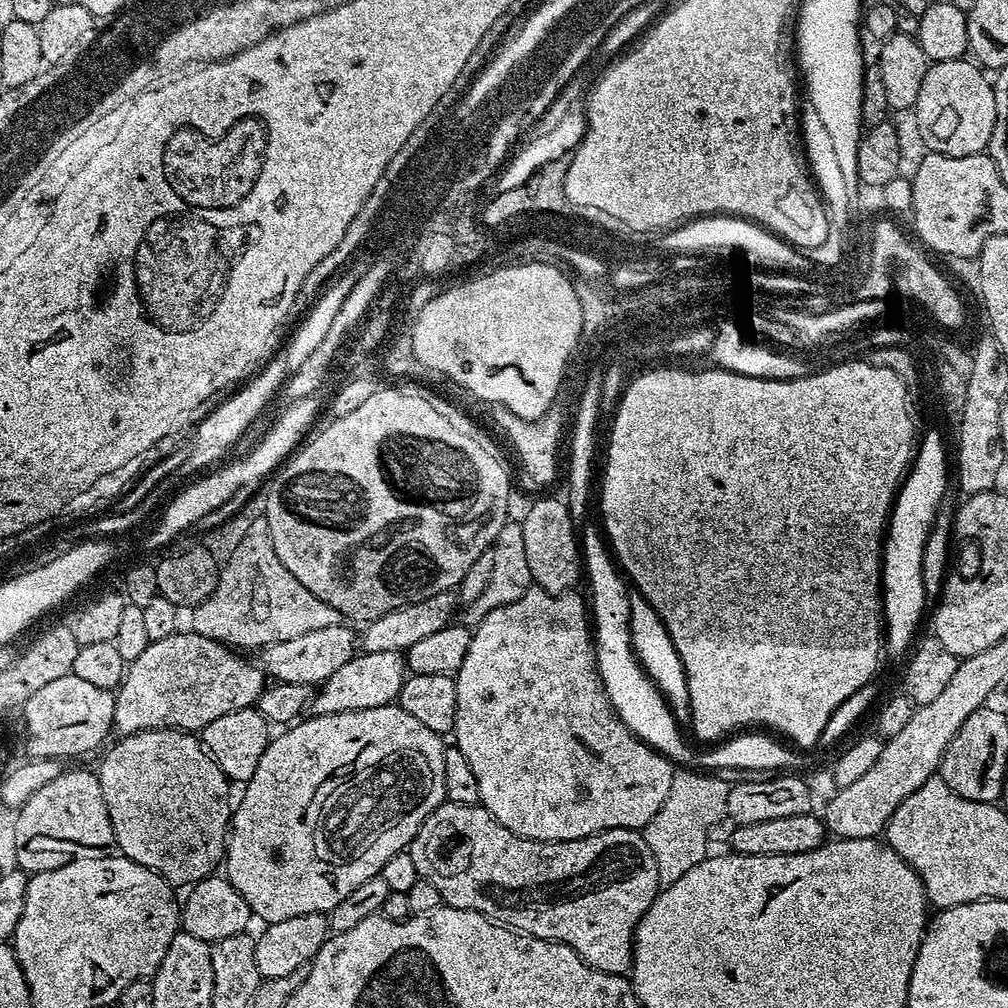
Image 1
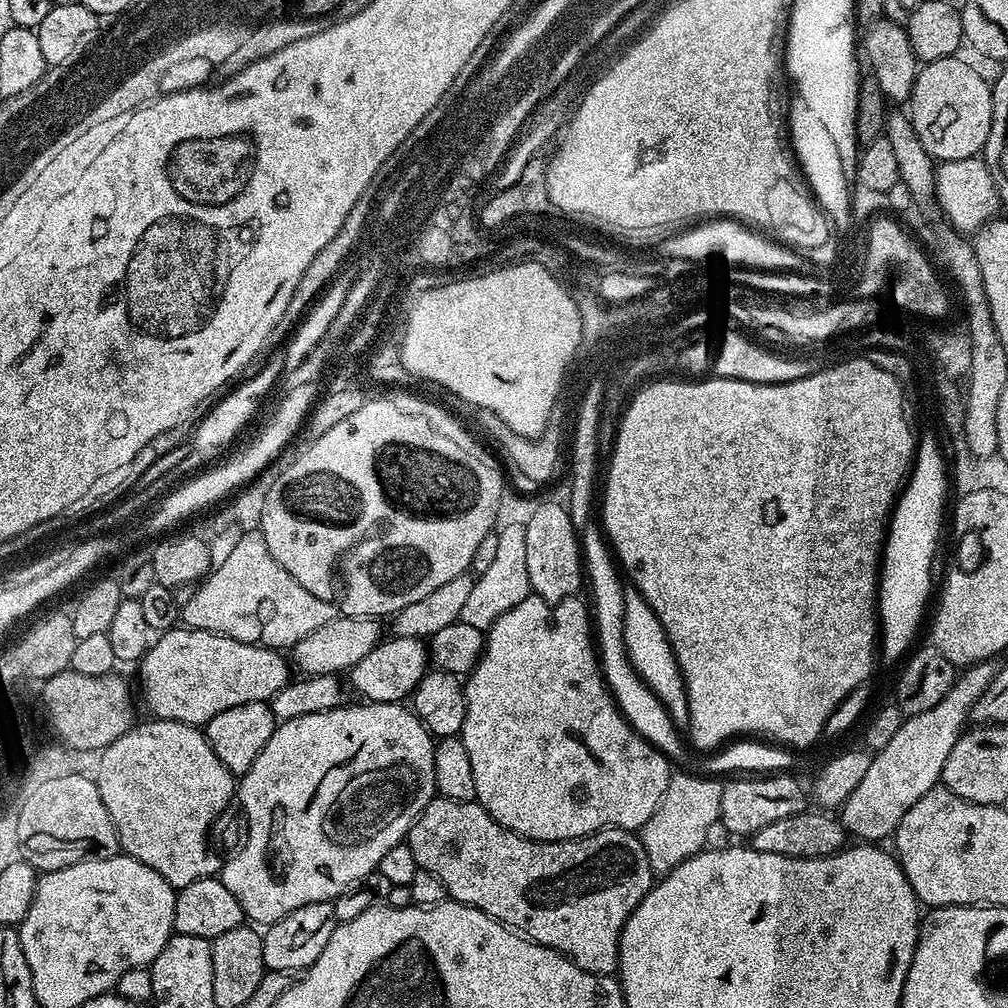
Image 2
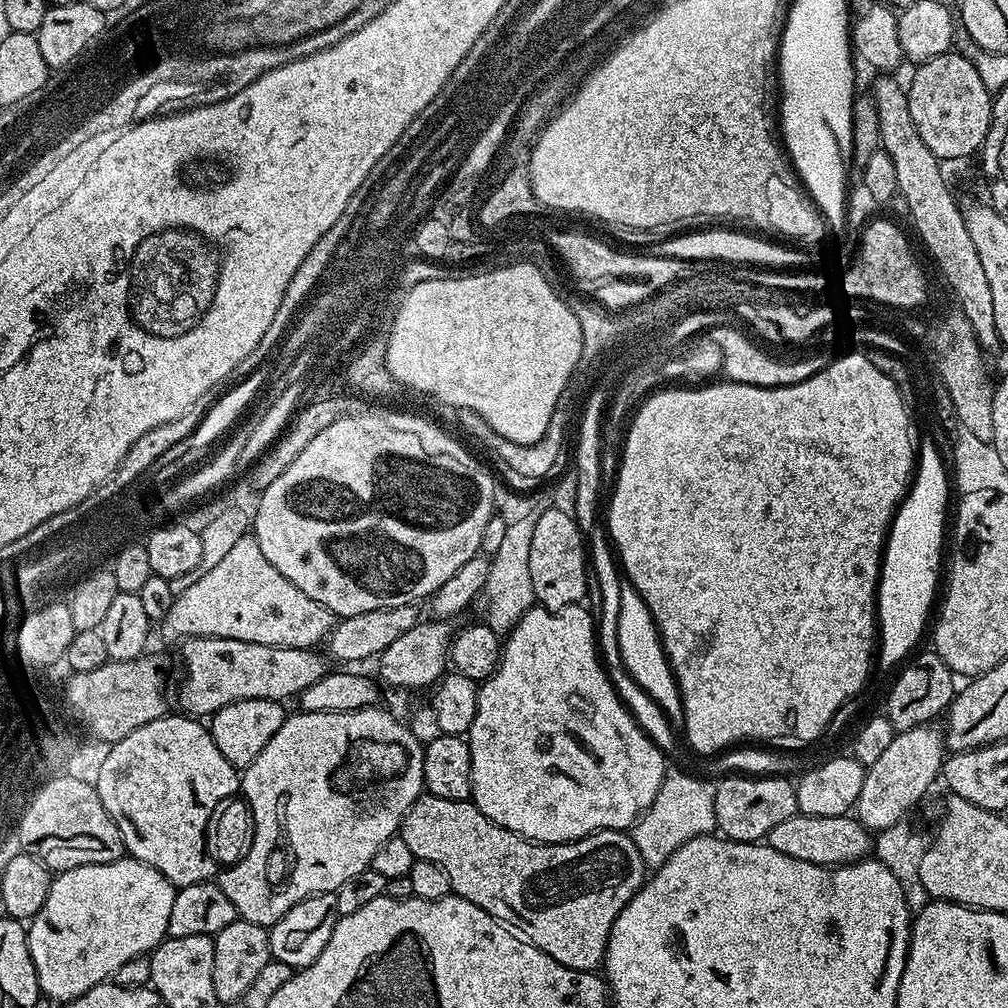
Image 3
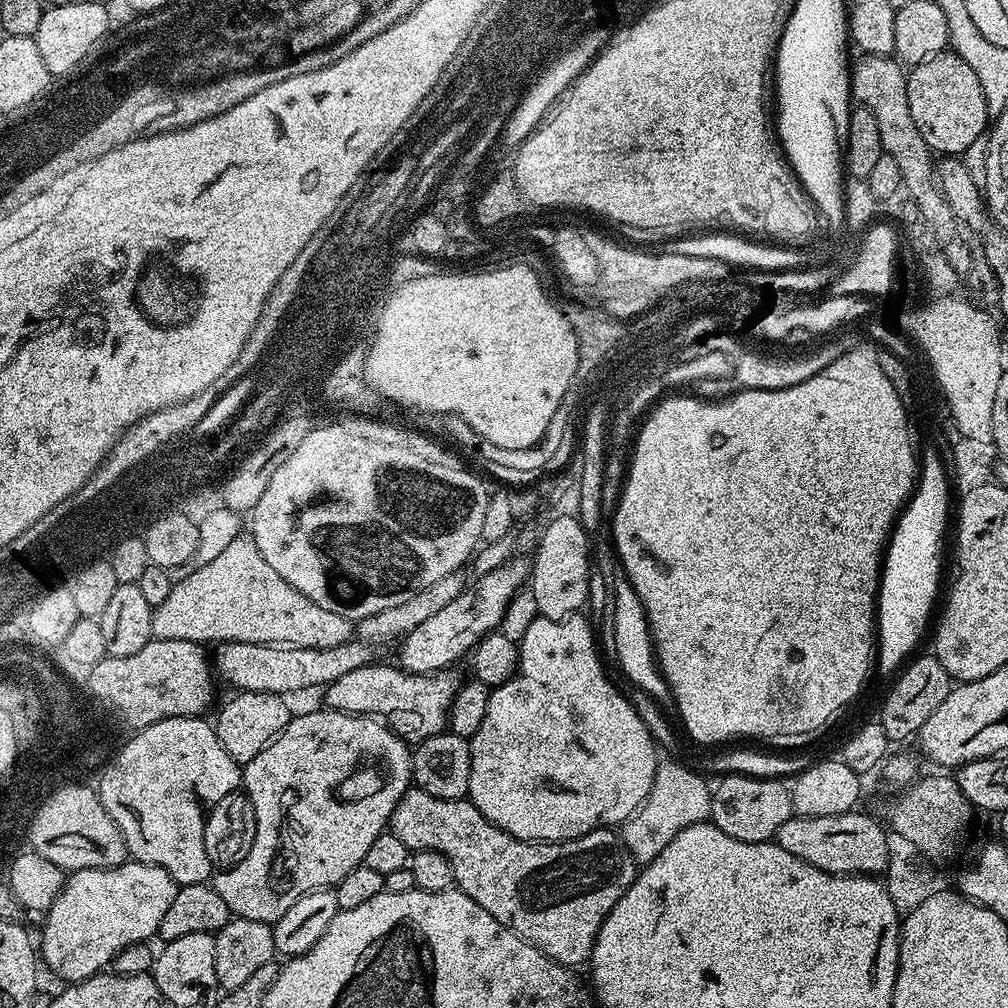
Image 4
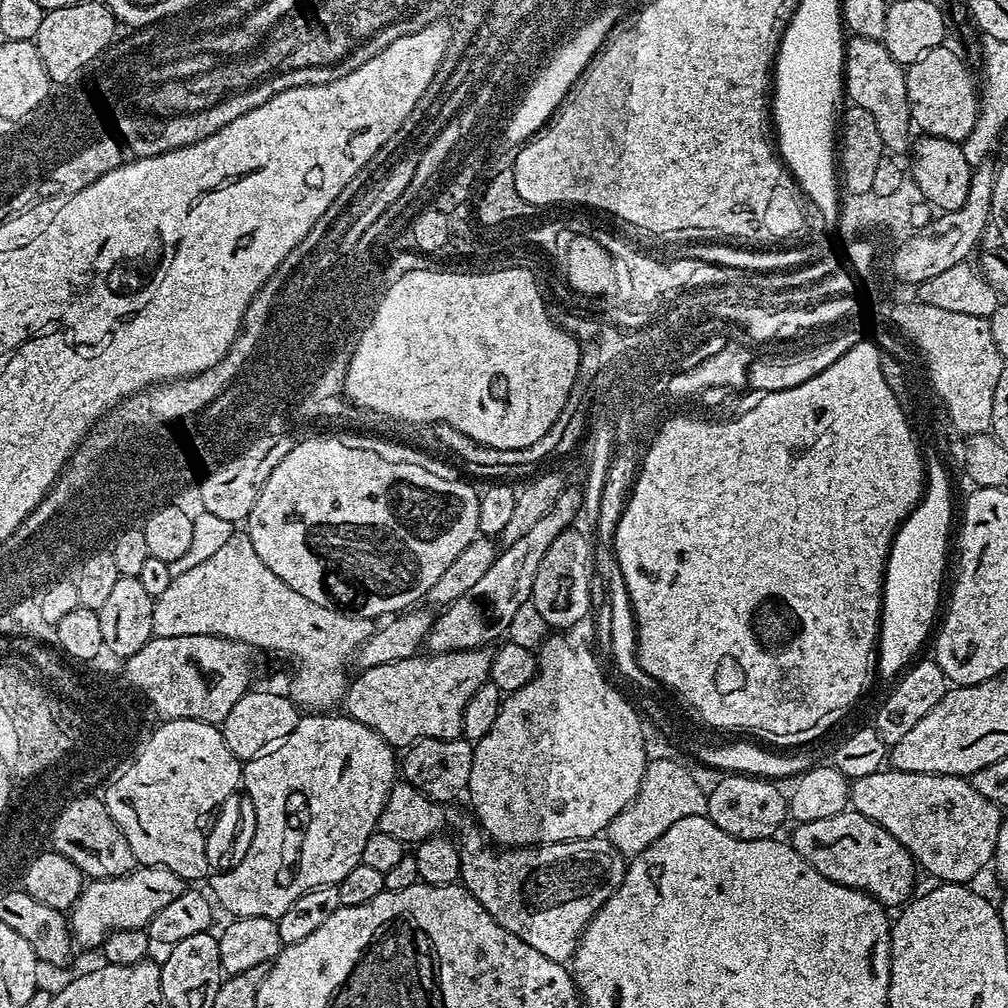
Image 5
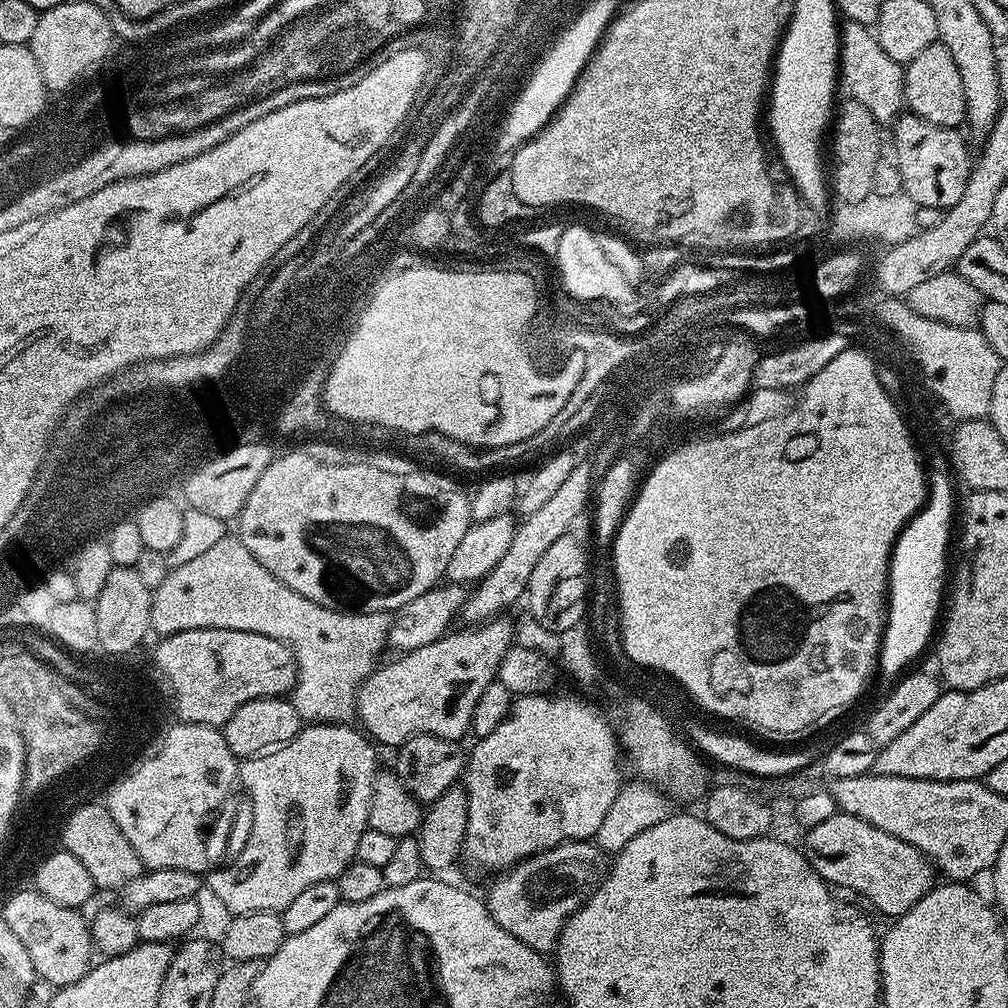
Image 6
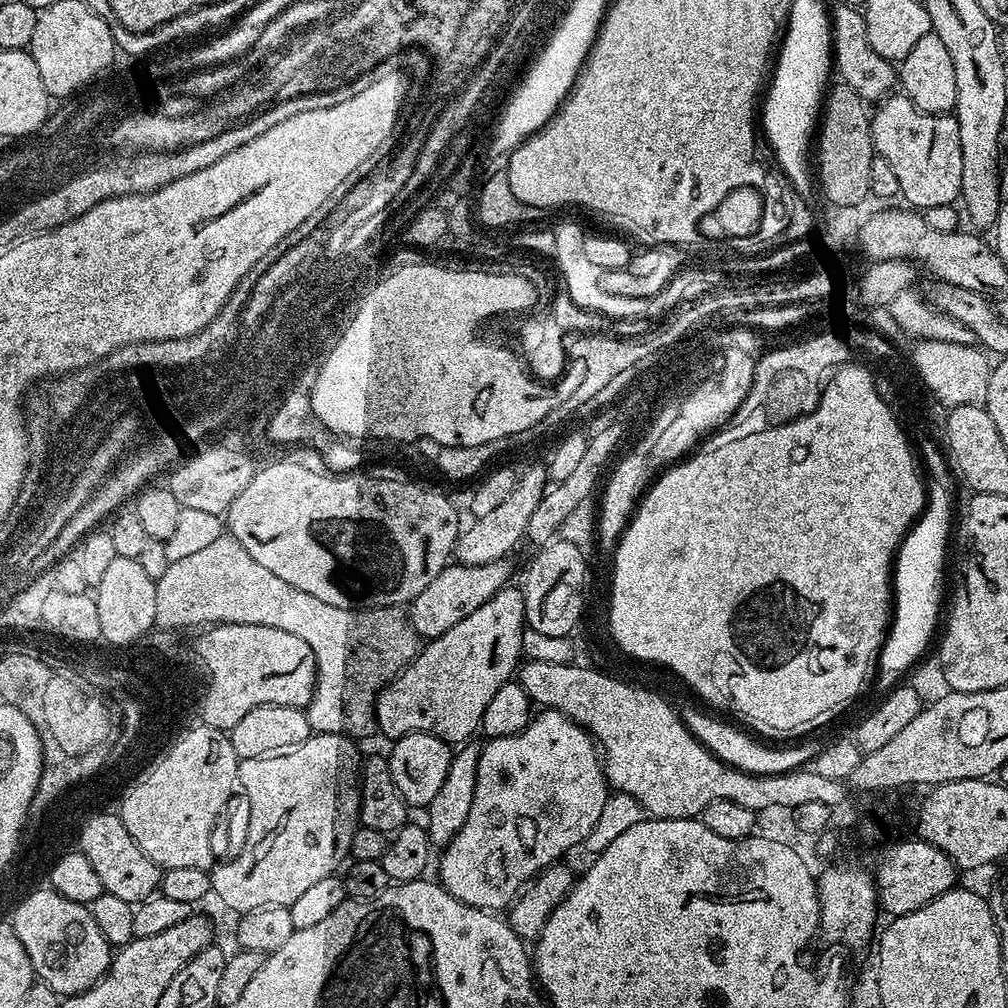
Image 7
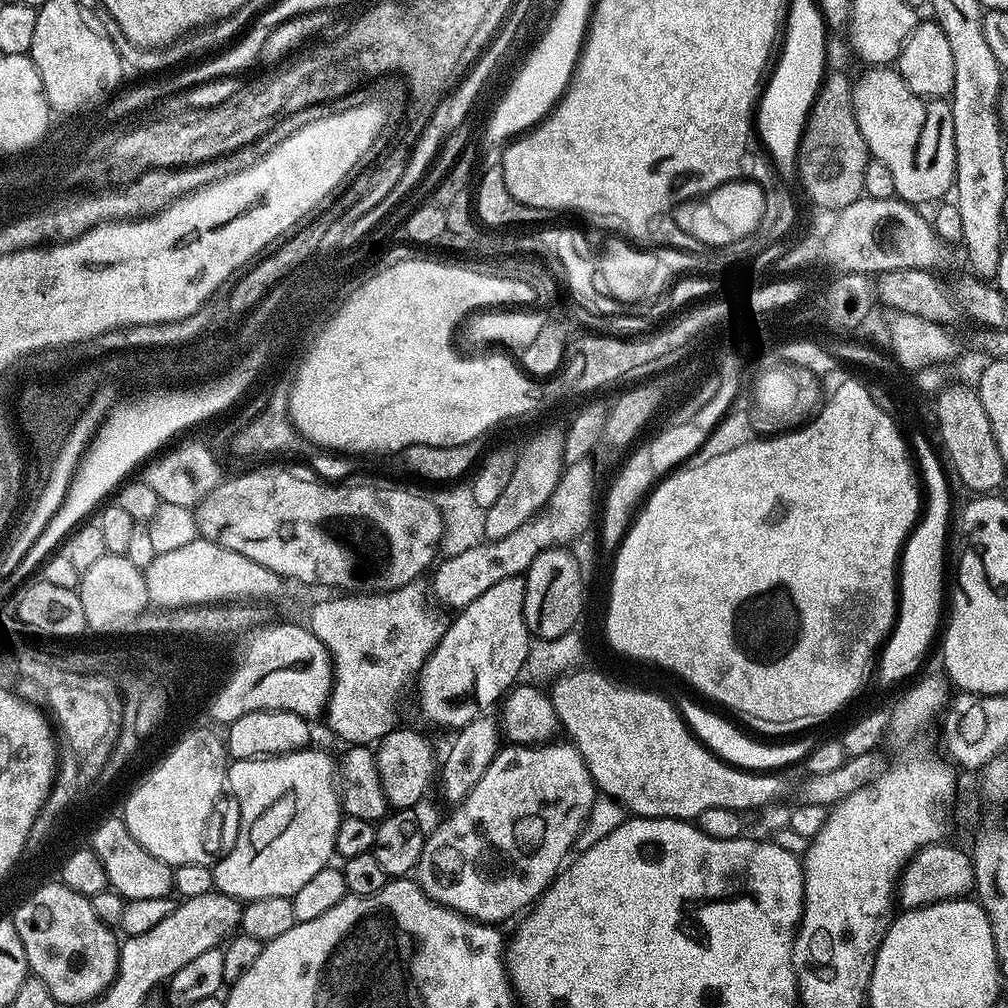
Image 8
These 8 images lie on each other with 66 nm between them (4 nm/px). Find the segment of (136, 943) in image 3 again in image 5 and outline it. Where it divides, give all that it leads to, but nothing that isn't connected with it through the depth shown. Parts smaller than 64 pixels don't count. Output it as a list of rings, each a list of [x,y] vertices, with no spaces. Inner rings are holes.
[[[137,866],[125,876],[89,879],[70,909],[71,938],[79,947],[99,949],[111,932],[147,929],[150,918],[185,891],[185,880],[165,868]]]

